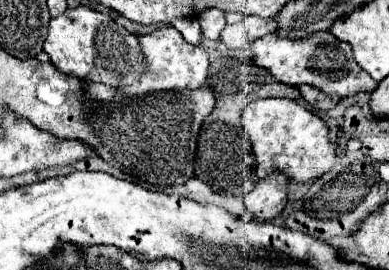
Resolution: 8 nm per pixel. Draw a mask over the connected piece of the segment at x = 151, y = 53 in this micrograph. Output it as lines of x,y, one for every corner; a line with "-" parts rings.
162,27
154,33
148,33
140,37
140,53
146,61
146,71
140,73
138,81
134,85
104,85
94,83
88,79
82,79
82,89
86,91
86,97
90,101
112,101
118,93
126,97
136,97
152,91
186,91
186,89
198,89
206,83
208,77
208,55
200,45
190,45
184,41
184,37
174,27

